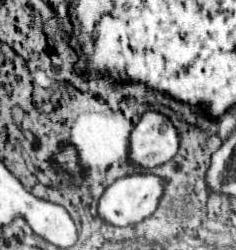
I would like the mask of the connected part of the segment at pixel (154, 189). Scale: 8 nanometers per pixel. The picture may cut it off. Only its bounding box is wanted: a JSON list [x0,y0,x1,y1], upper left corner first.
[98,173,166,227]

